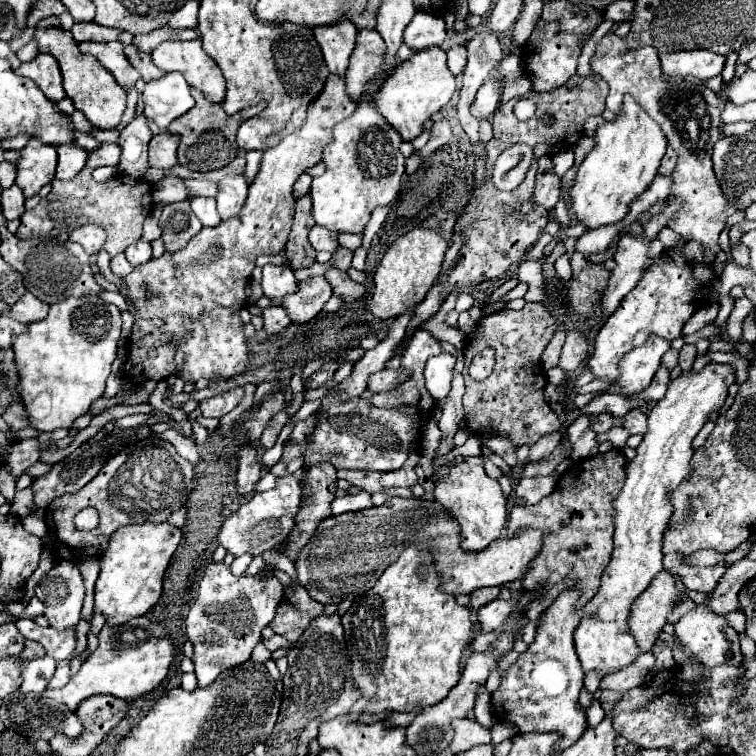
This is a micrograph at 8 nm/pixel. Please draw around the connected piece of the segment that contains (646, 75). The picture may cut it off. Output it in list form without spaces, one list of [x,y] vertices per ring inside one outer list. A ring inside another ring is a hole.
[[[652,47],[634,49],[618,57],[598,55],[590,65],[592,71],[598,73],[610,85],[606,107],[612,113],[622,113],[624,95],[632,95],[638,101],[638,105],[642,105],[642,109],[646,109],[646,113],[662,127],[668,143],[674,147],[678,155],[678,163],[672,173],[672,195],[682,197],[682,201],[686,201],[686,205],[682,205],[682,213],[674,213],[674,217],[670,217],[668,227],[692,241],[700,241],[706,251],[704,263],[708,263],[714,269],[714,273],[720,275],[726,265],[726,255],[718,245],[718,237],[724,229],[726,219],[736,211],[736,207],[728,203],[722,195],[716,175],[712,171],[712,147],[720,139],[718,127],[720,113],[724,111],[724,101],[718,99],[714,91],[710,91],[698,81],[694,81],[694,101],[692,87],[668,91],[668,83],[662,79],[660,71],[658,51]],[[686,93],[690,93],[690,103],[680,103],[682,95],[688,97]]]

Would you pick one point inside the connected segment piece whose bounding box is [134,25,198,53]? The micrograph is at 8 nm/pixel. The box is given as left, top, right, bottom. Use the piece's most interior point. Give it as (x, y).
(150, 41)

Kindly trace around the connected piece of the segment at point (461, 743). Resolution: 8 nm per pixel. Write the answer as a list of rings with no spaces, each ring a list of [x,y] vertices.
[[[456,719],[452,721],[452,727],[456,731],[452,743],[450,743],[450,749],[454,753],[460,753],[460,751],[468,751],[470,747],[474,745],[488,745],[492,743],[492,737],[490,737],[490,729],[478,725],[476,721],[470,721],[470,719]]]

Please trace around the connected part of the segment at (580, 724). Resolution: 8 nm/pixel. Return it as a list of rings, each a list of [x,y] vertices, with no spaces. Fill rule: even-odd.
[[[568,589],[550,605],[550,609],[540,619],[536,641],[528,647],[526,653],[518,657],[518,661],[512,665],[508,675],[502,677],[500,687],[492,695],[492,707],[498,719],[518,725],[522,733],[558,731],[562,739],[556,743],[554,755],[574,745],[586,729],[586,713],[578,705],[584,673],[572,639],[572,633],[582,617],[582,609],[574,609],[576,601],[578,591]]]

